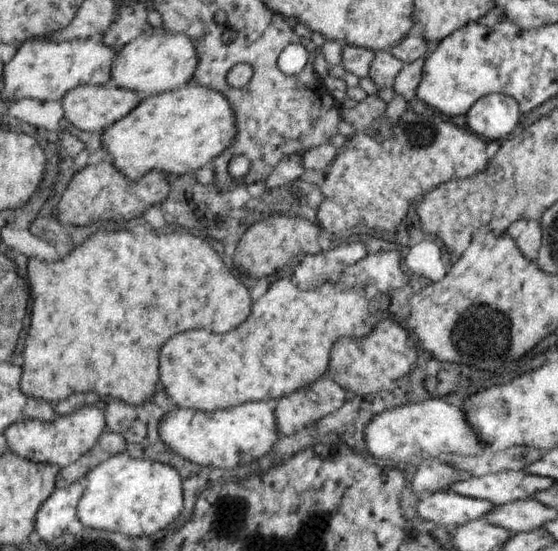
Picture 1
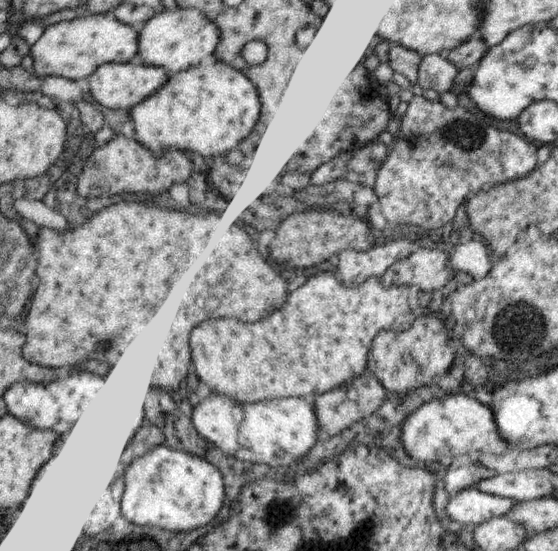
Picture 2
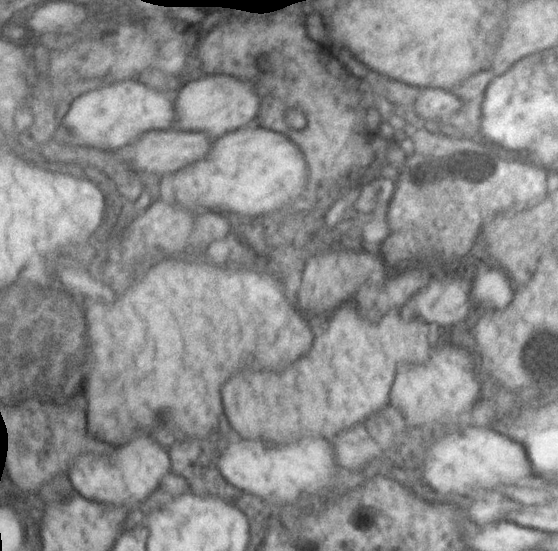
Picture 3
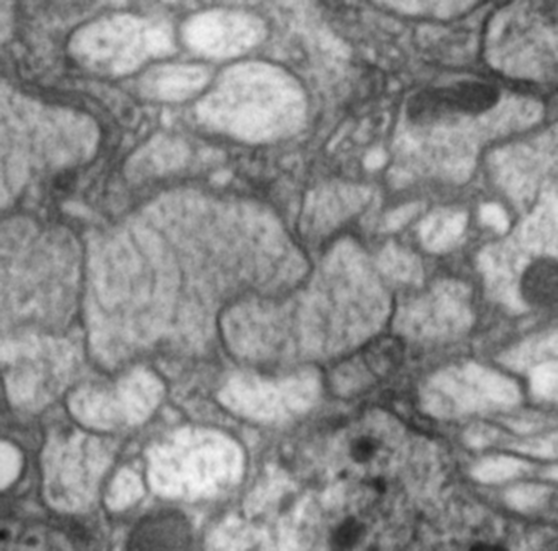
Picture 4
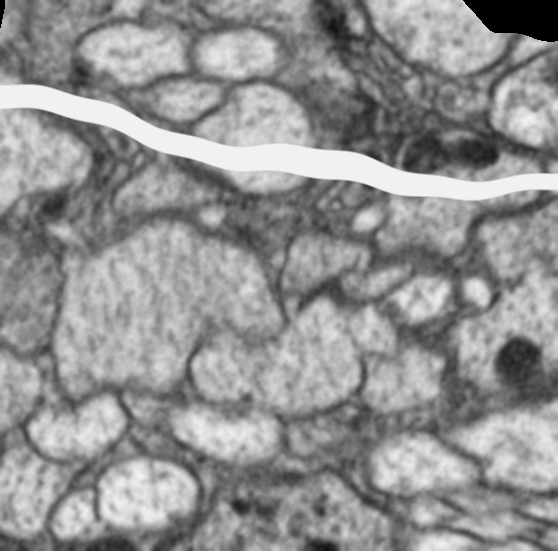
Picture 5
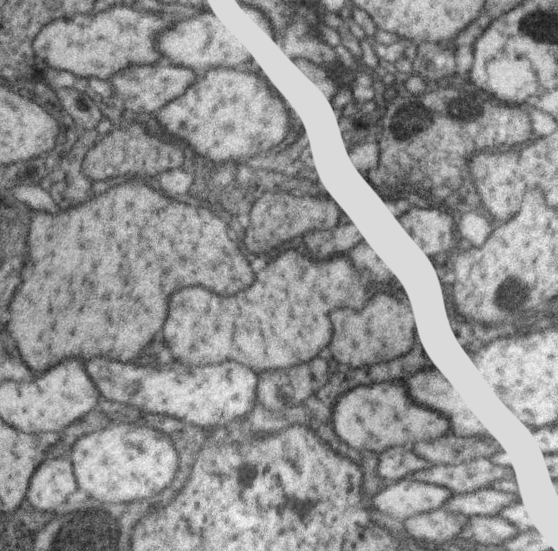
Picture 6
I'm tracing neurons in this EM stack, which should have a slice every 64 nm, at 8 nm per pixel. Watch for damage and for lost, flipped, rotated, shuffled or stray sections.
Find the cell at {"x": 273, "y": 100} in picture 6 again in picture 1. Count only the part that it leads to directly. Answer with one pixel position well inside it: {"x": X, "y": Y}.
{"x": 185, "y": 129}

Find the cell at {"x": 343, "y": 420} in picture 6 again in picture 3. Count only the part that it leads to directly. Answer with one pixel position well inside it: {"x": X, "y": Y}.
{"x": 468, "y": 462}

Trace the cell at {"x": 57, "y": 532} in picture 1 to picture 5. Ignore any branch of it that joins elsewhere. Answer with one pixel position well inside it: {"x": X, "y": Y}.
{"x": 79, "y": 511}

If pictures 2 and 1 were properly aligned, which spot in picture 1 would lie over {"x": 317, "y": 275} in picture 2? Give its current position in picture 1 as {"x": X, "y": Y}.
{"x": 276, "y": 277}

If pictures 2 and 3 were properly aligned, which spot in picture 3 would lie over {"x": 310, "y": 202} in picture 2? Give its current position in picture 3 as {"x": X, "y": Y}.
{"x": 327, "y": 246}

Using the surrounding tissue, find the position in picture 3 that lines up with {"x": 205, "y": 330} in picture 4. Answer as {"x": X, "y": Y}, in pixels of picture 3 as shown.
{"x": 206, "y": 398}

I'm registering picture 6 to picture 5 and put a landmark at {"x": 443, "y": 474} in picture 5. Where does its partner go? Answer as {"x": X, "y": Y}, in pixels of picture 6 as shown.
{"x": 417, "y": 428}

